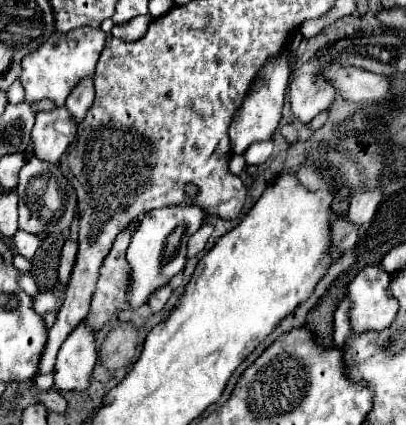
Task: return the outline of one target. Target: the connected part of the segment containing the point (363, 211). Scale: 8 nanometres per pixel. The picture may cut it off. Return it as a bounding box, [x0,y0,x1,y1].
[348,189,382,227]

